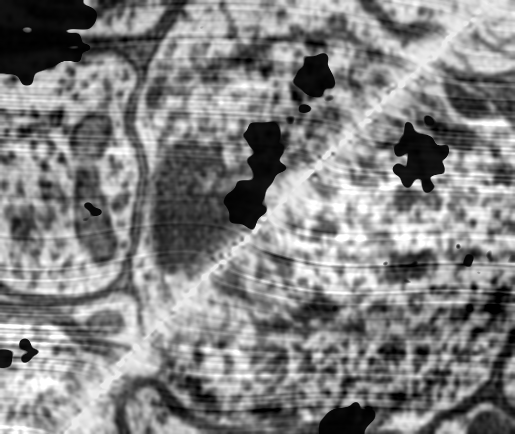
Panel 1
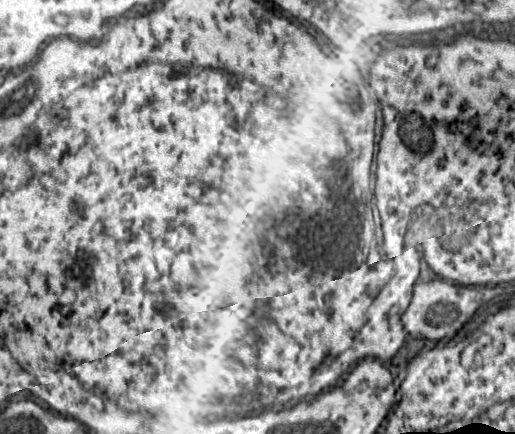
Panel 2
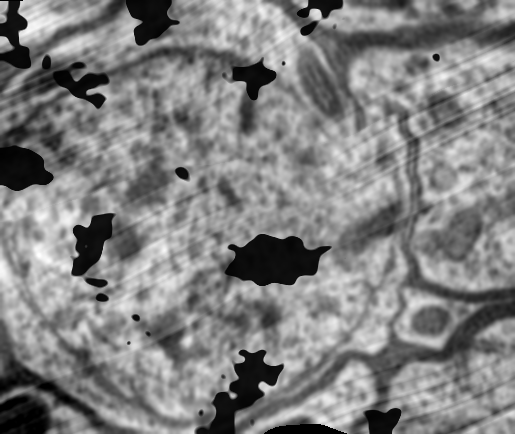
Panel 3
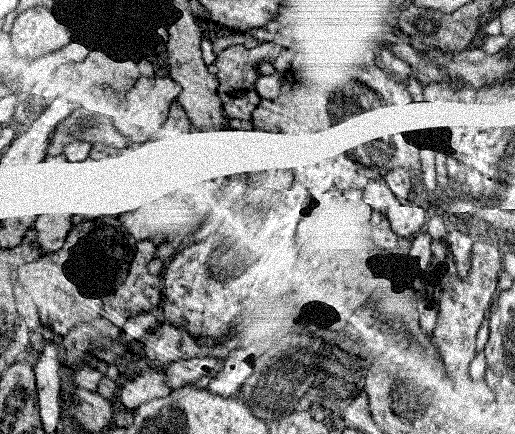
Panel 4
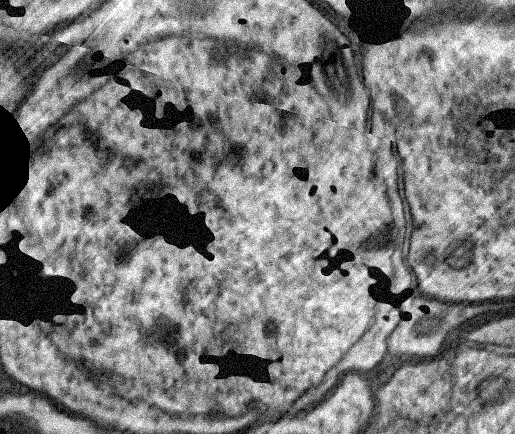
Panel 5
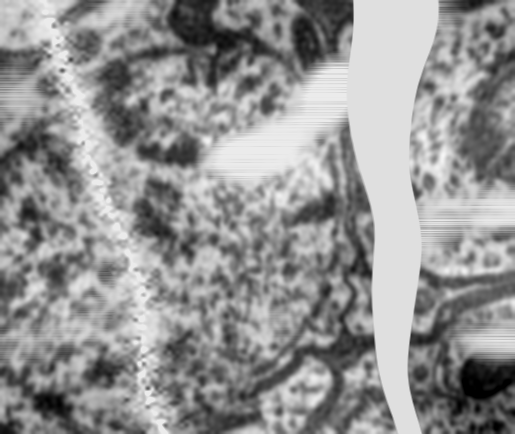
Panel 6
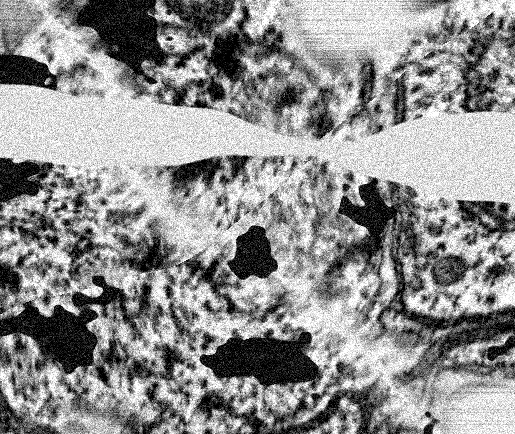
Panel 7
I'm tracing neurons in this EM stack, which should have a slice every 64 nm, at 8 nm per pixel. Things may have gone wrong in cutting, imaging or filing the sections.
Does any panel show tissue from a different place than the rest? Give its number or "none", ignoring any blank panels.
4

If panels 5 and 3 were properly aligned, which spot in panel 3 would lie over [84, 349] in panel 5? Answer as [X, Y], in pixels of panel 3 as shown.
[87, 342]

